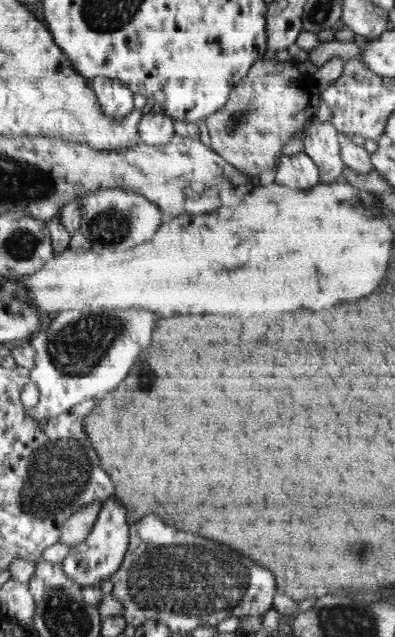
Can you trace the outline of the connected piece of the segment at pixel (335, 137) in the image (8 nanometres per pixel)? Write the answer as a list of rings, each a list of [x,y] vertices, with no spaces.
[[[315,118],[305,132],[305,152],[319,166],[321,183],[329,184],[342,179],[346,163],[341,155],[341,134],[330,121]]]

